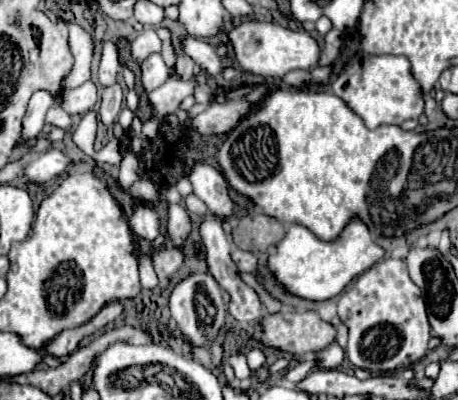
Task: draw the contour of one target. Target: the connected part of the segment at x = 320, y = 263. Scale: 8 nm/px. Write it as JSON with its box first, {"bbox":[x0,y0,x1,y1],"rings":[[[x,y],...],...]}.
{"bbox":[269,219,383,301],"rings":[[[353,219],[345,227],[341,237],[333,243],[317,239],[303,225],[291,225],[283,241],[277,245],[275,253],[269,255],[269,269],[289,293],[311,301],[325,301],[339,295],[353,277],[367,271],[381,257],[383,249],[371,241],[369,229],[357,219]]]}

